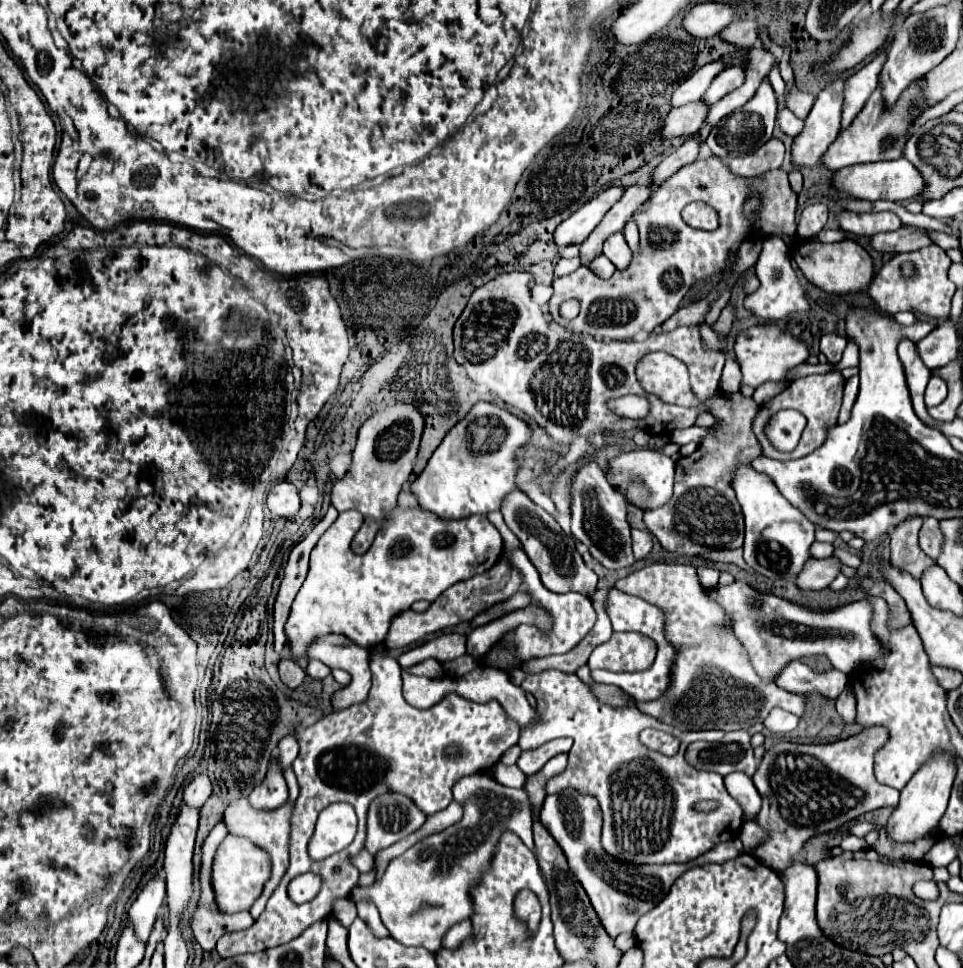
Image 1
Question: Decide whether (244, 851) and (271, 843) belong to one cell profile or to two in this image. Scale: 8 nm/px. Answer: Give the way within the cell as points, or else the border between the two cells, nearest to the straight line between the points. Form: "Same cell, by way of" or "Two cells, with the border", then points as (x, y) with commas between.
Two cells, with the border (228, 835), (237, 835), (238, 837), (249, 839), (257, 848), (261, 848), (261, 850), (264, 850), (269, 855), (271, 873), (270, 878), (263, 887)

